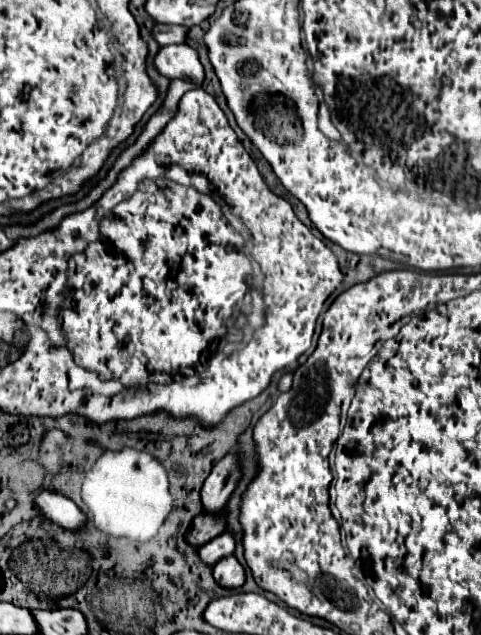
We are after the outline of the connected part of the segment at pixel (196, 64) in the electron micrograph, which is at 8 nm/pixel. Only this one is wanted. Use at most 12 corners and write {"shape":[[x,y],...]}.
{"shape":[[186,44],[160,48],[154,68],[168,80],[204,80],[196,50]]}

